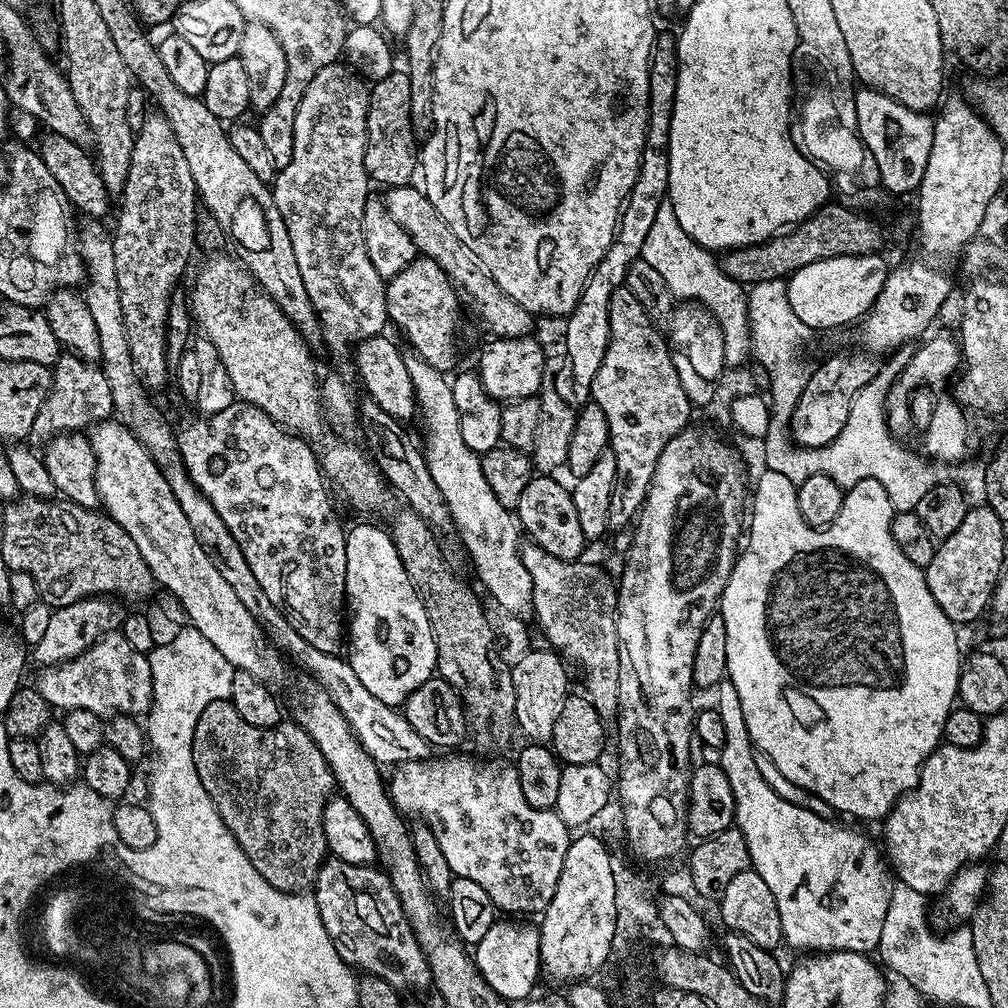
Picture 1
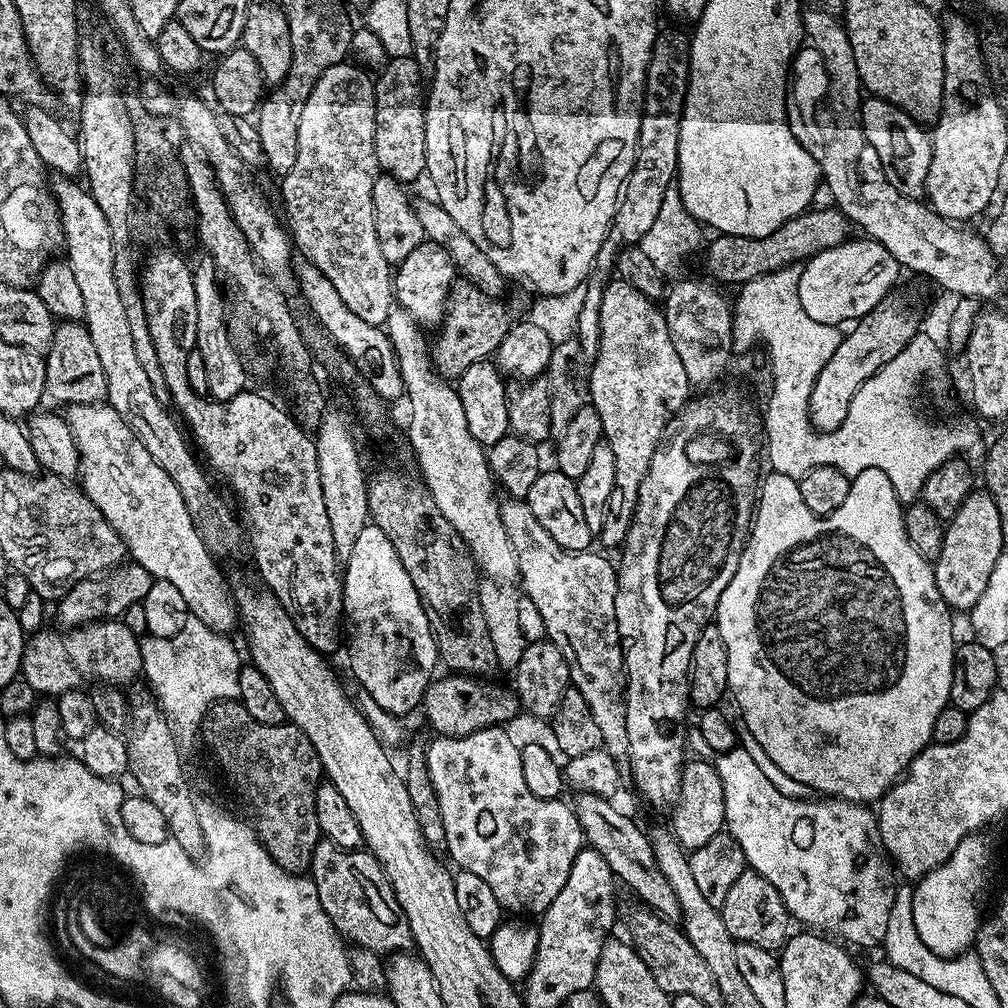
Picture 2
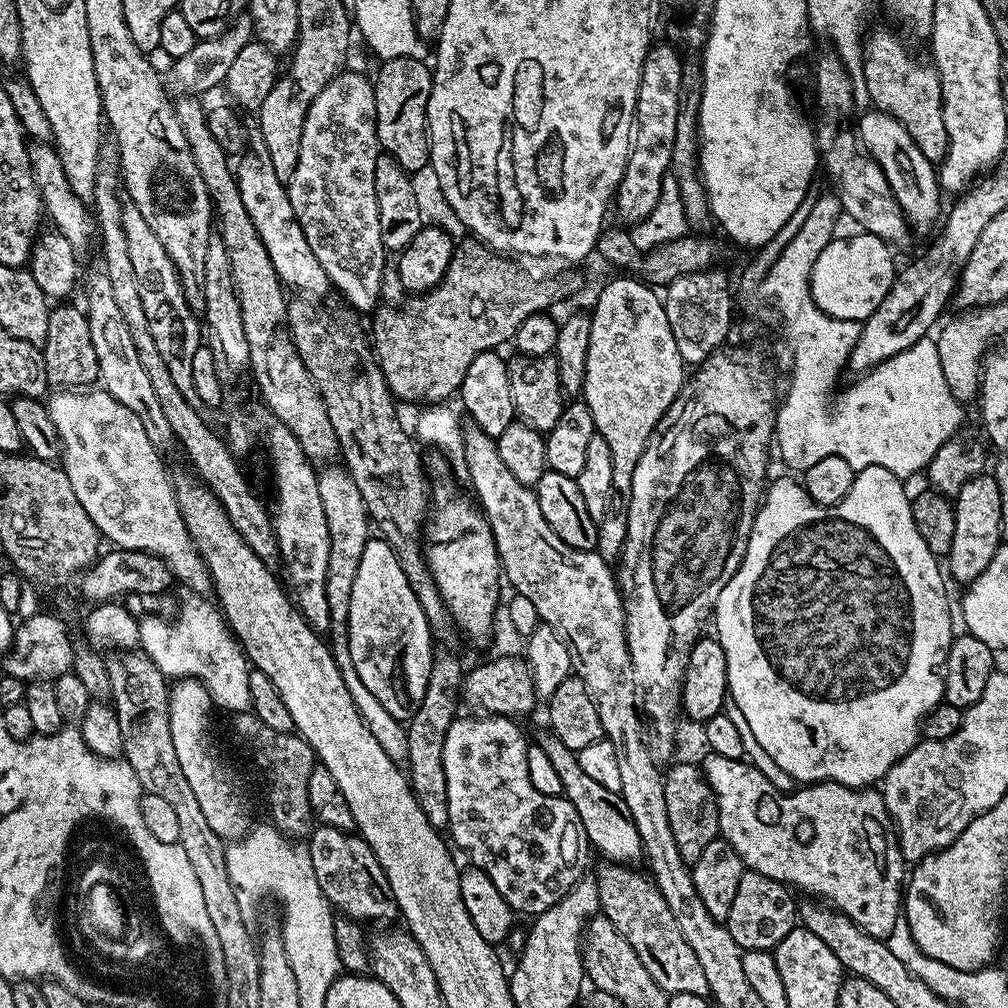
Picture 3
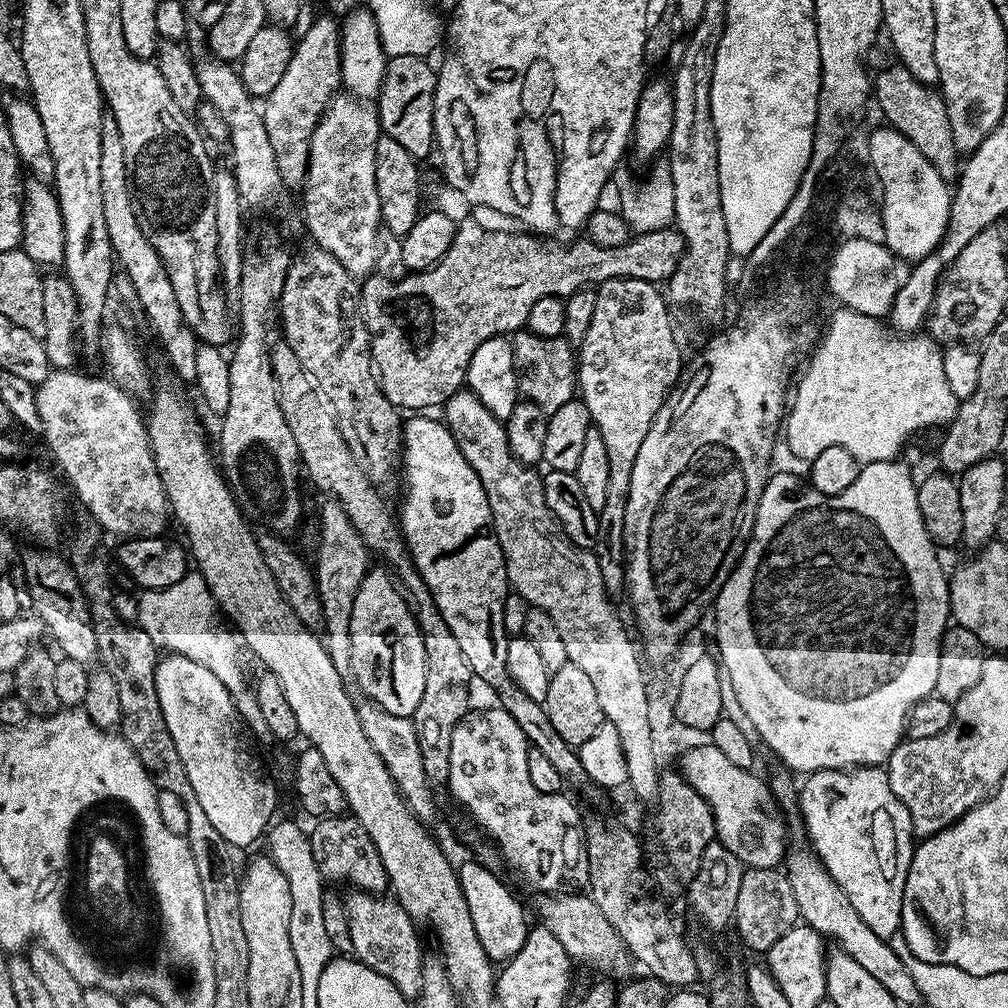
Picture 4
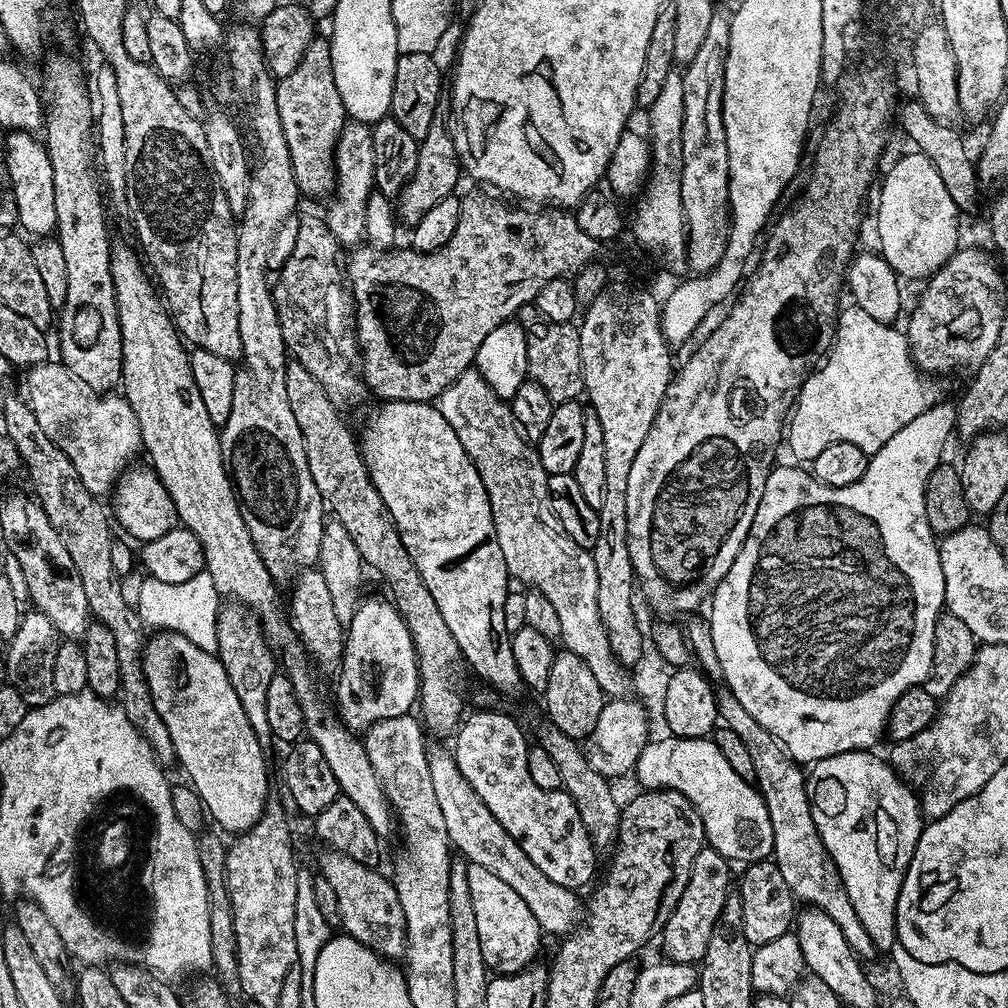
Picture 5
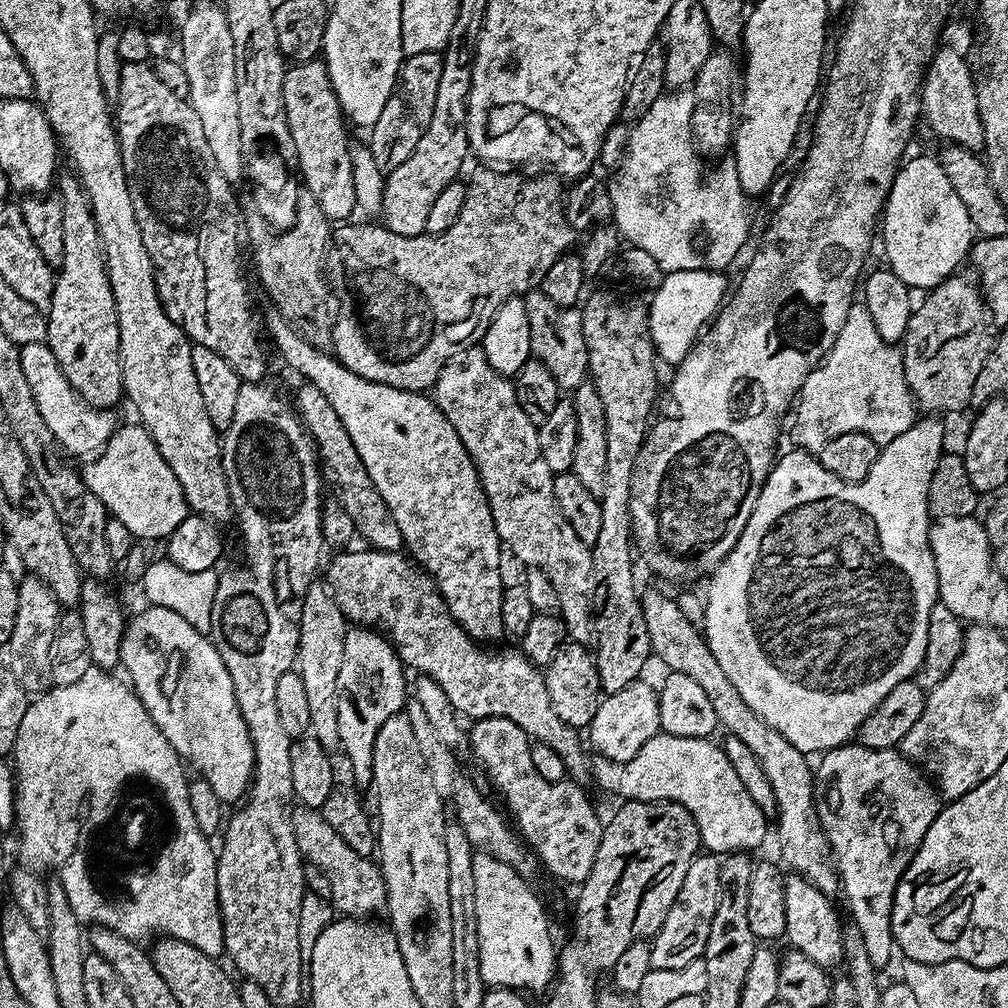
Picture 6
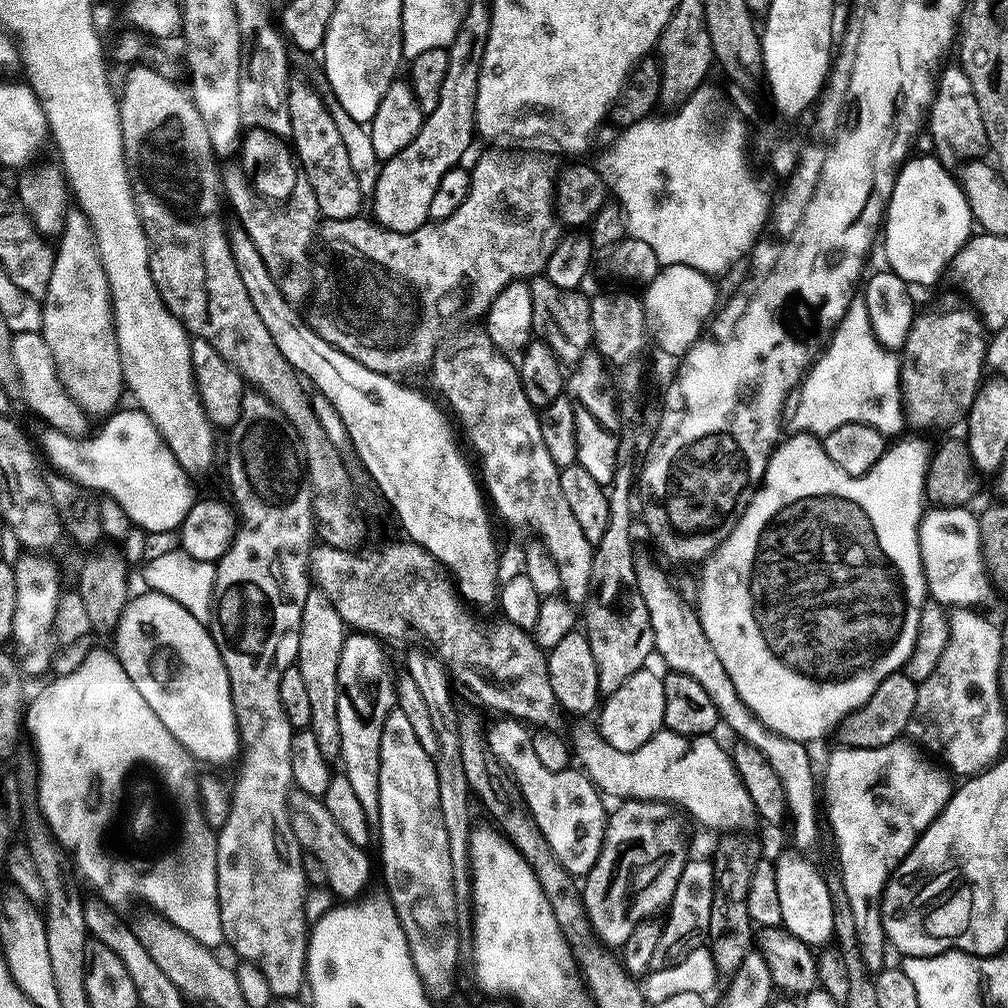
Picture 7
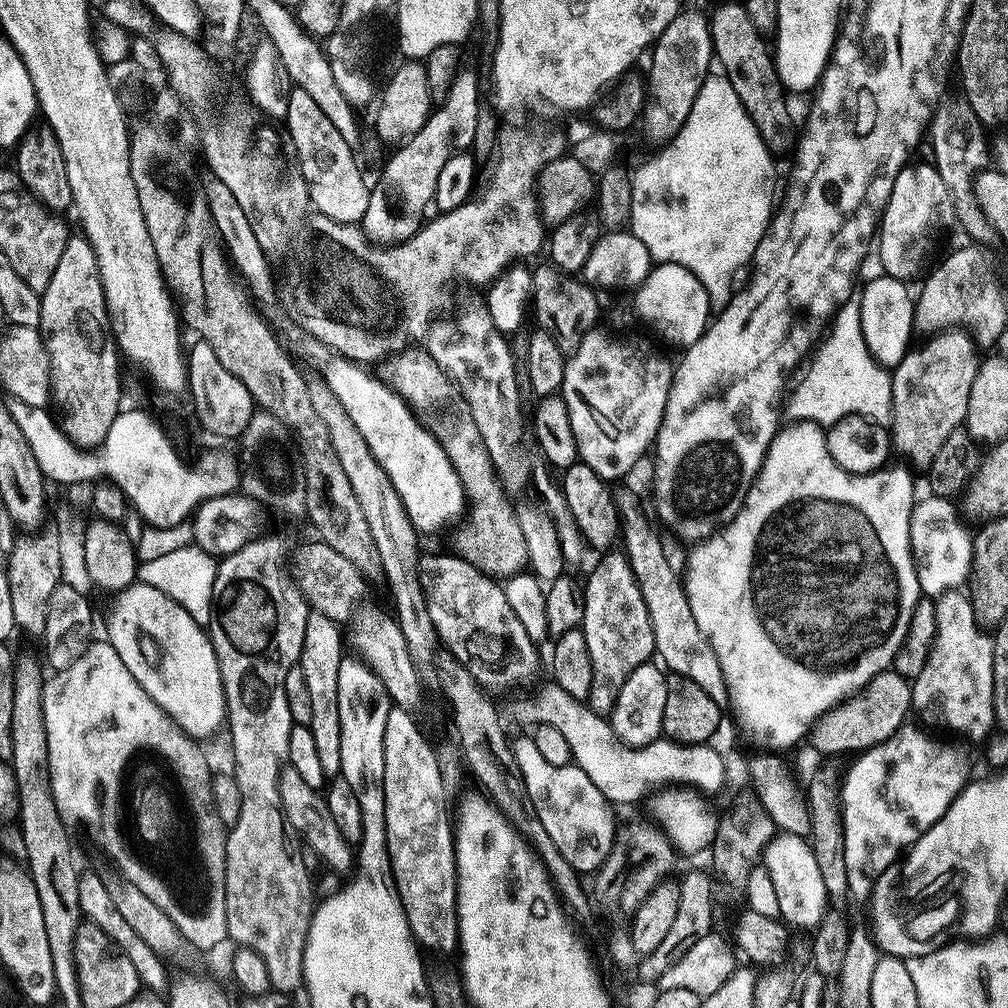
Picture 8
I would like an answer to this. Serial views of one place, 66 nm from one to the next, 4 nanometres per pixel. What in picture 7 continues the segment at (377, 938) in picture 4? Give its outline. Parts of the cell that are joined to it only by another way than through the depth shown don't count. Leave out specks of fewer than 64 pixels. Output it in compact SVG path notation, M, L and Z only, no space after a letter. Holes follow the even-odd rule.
M299 790L289 791L288 807L292 817L292 829L301 849L314 854L328 875L327 887L333 897L356 898L365 891L368 882L368 852L363 848L356 848L342 830L338 830L338 822L330 818L330 810L326 810L323 799L311 796Z

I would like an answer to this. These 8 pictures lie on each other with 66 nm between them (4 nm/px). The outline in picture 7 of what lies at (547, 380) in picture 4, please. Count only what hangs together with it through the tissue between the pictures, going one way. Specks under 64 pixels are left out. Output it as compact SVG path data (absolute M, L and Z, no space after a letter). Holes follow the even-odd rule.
M541 274L531 281L530 287L532 289L532 331L535 333L539 339L543 340L546 344L551 344L554 354L561 360L565 365L572 366L575 365L576 361L580 359L581 356L585 355L593 347L594 341L592 339L592 301L586 295L583 296L583 291L570 288L562 289L554 284L554 282L548 280L547 275Z

